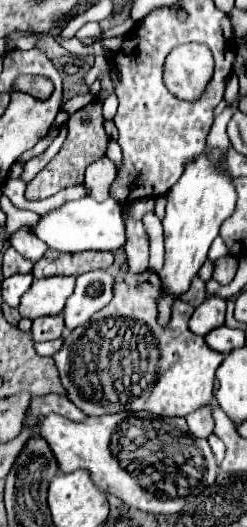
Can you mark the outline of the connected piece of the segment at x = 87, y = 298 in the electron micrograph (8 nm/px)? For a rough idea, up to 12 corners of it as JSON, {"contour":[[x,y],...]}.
{"contour":[[92,270],[76,278],[64,306],[68,330],[86,324],[112,300],[114,276]]}

